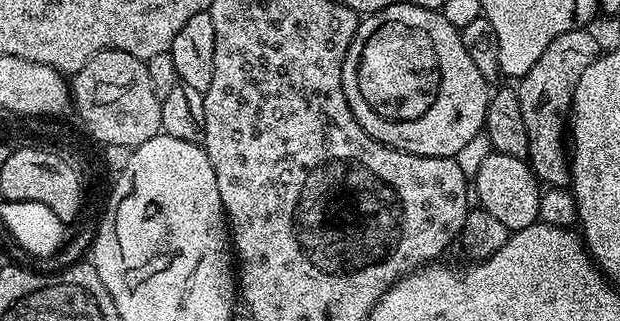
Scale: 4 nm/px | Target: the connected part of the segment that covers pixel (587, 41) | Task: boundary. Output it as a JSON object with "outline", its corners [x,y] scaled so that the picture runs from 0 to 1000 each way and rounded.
{"outline":[[[931,97],[911,100],[889,131],[881,146],[877,168],[871,168],[871,181],[865,181],[865,206],[858,206],[858,218],[852,218],[848,237],[840,240],[839,259],[834,265],[832,283],[839,305],[839,355],[845,355],[845,380],[852,393],[852,442],[855,445],[855,480],[852,508],[861,526],[861,545],[869,564],[881,579],[906,579],[916,561],[916,449],[906,439],[906,421],[916,411],[916,352],[926,318],[926,271],[935,243],[935,231],[942,231],[942,218],[968,171],[968,146],[965,150],[965,125],[958,112],[932,112]]]}

